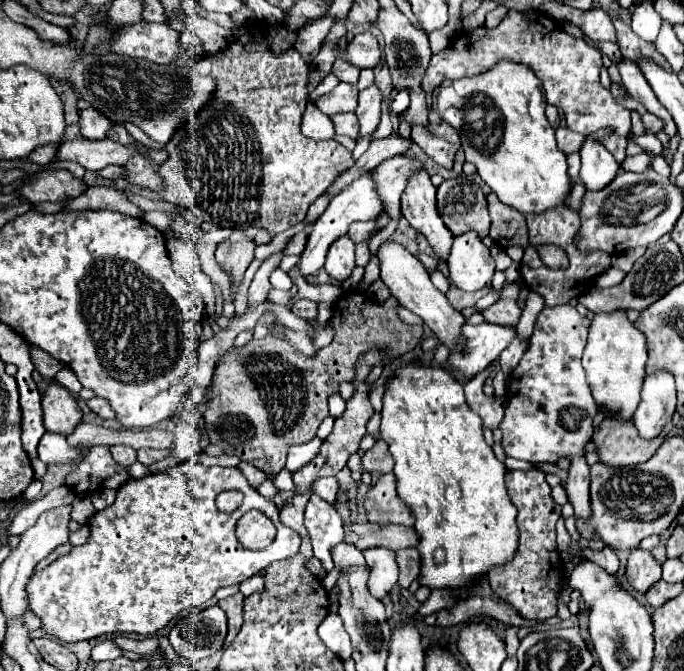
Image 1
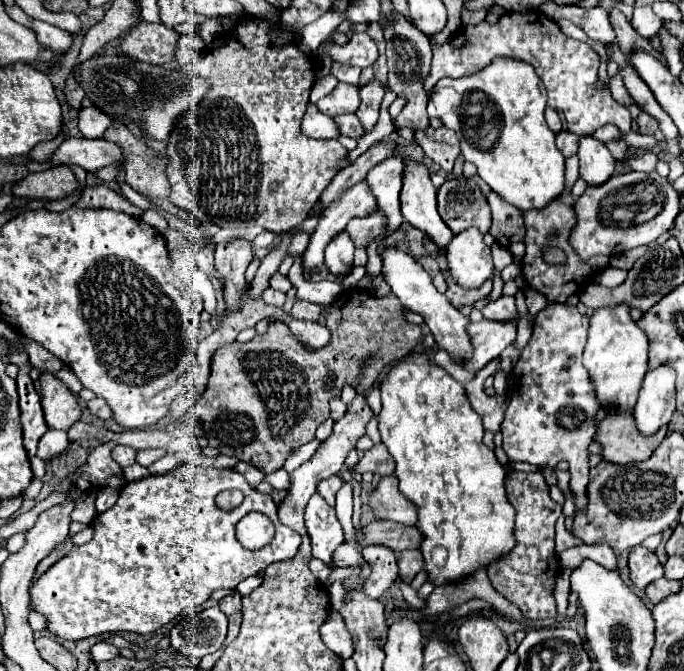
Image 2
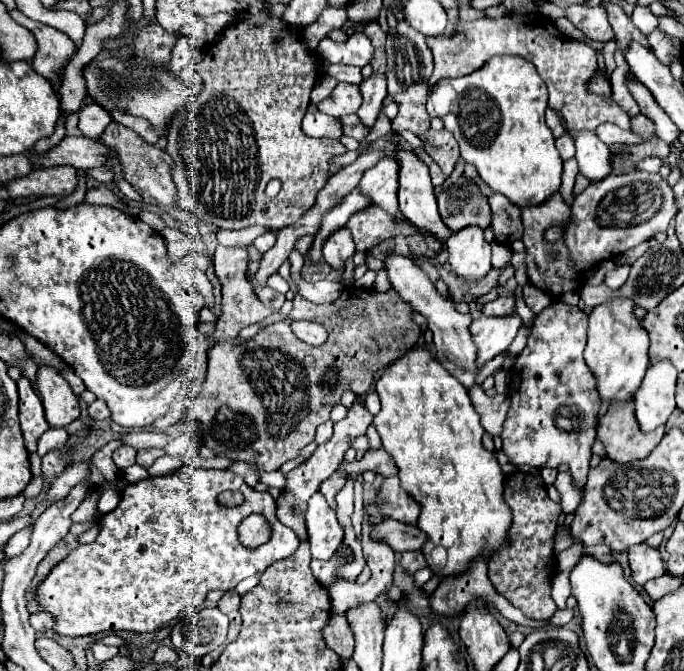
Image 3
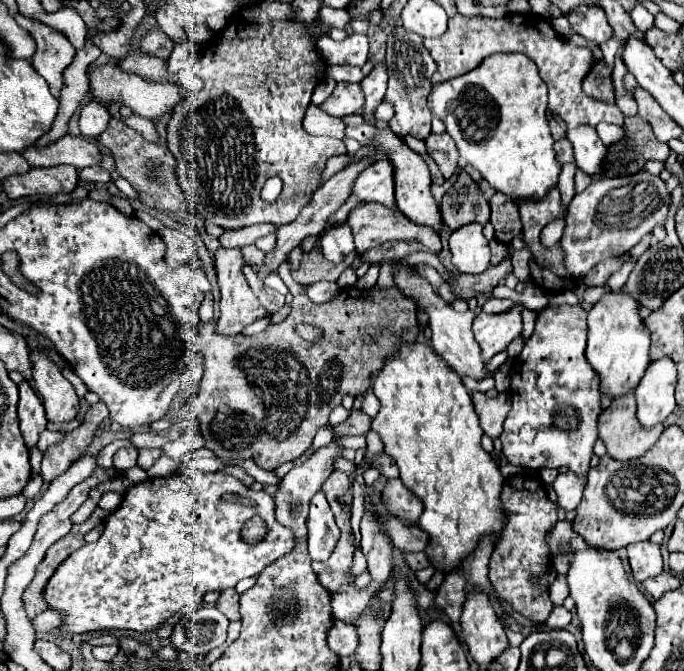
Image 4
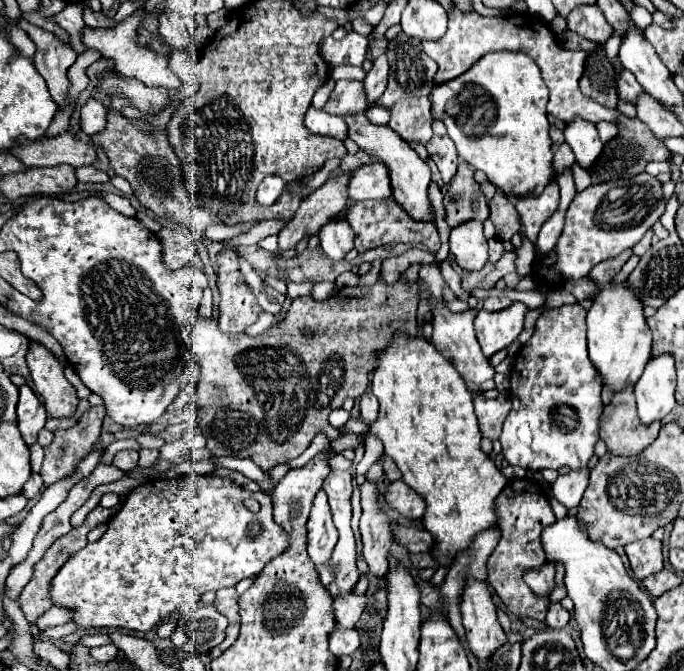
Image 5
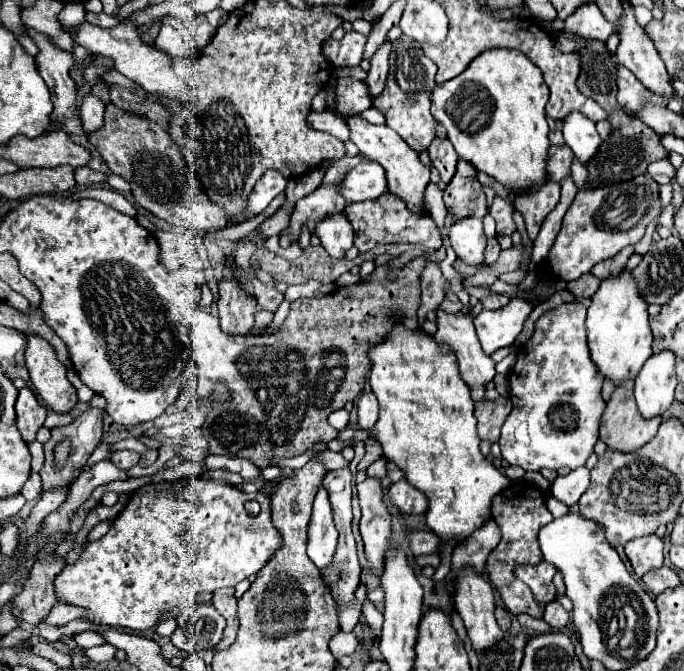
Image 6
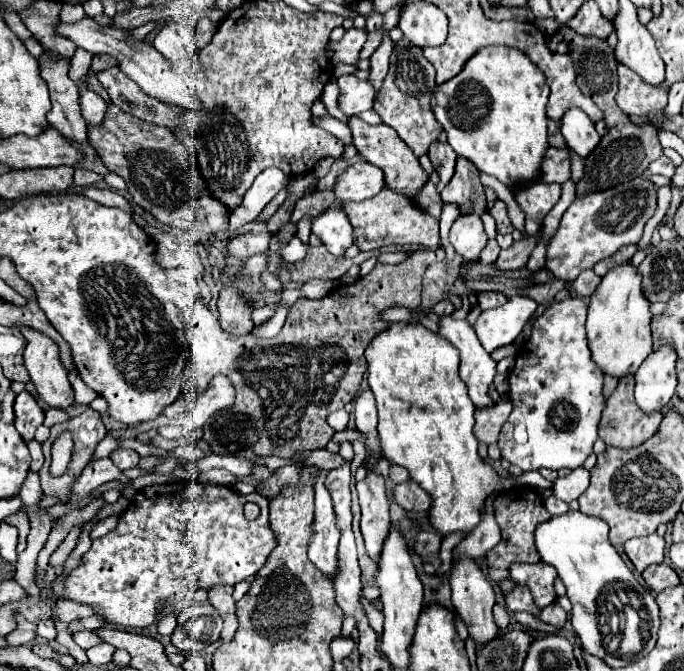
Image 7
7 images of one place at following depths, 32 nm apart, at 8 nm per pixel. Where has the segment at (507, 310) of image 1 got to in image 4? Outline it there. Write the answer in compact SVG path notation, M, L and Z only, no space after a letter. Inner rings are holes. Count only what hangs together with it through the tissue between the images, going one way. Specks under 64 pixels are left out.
M488 298L484 302L482 310L488 312L488 314L500 314L500 312L506 312L512 306L514 306L514 302L512 300L506 300L506 298Z

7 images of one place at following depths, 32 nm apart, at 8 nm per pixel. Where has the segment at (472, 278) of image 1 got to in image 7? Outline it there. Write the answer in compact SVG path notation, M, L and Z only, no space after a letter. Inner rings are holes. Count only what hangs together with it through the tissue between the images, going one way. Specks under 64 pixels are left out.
M462 214L454 220L450 228L450 244L462 258L478 262L486 242L488 236L478 214Z

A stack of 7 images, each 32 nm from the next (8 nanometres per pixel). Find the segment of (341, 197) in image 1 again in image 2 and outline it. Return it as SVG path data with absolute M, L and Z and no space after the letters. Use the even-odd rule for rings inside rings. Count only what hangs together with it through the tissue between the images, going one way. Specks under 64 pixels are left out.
M358 182L356 186L346 190L336 202L332 202L332 206L328 206L322 212L320 222L308 244L308 250L302 256L304 268L318 268L320 264L324 264L326 244L336 234L340 234L354 216L366 216L376 208L378 208L376 200L368 190L368 186L364 186L364 182Z

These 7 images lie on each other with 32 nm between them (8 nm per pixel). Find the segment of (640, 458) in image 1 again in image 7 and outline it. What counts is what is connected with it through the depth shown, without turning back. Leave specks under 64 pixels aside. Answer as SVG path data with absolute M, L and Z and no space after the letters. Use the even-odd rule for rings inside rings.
M622 378L618 382L616 390L606 400L606 408L602 412L598 434L608 446L632 448L632 446L638 446L644 440L648 440L652 434L656 434L660 420L662 420L662 414L644 414L640 410L640 406L636 406L636 400L634 400L634 378Z

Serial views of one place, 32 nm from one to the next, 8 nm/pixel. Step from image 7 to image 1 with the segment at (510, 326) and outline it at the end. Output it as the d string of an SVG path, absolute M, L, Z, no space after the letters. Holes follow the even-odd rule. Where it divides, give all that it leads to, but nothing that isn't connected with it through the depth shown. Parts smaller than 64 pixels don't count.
M482 322L476 326L466 324L462 334L466 338L466 354L452 352L448 364L460 370L464 376L476 376L500 356L500 352L516 336L516 330L508 326L492 326L488 322ZM454 356L458 356L458 360L454 360Z

